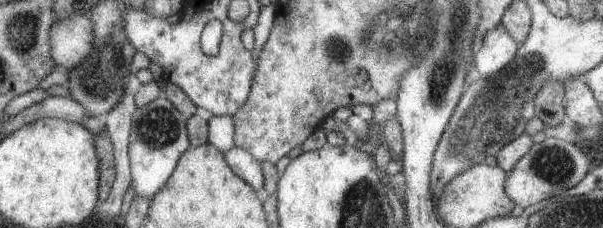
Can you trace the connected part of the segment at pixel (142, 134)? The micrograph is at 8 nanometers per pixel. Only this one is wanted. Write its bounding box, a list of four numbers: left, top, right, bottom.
[129,98,193,200]

